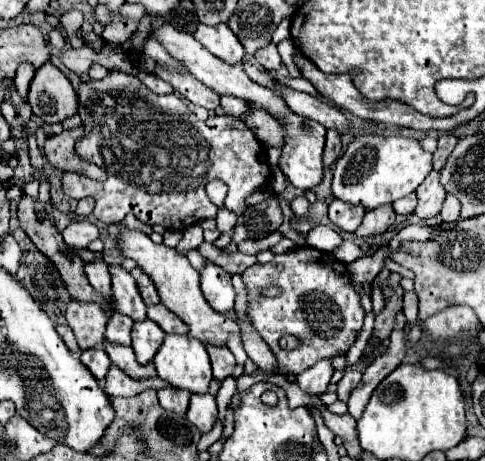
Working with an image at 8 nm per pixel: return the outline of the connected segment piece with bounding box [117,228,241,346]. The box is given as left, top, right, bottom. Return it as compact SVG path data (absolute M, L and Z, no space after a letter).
M127 228L121 232L121 240L117 242L117 248L127 258L133 258L137 262L137 266L141 266L151 276L151 280L155 282L157 292L161 296L161 302L189 326L189 332L187 332L189 338L195 338L195 340L203 342L205 346L227 346L229 332L241 334L241 328L235 320L225 318L225 314L215 312L207 304L207 300L199 288L201 286L199 272L189 264L187 256L181 256L173 248L167 248L163 244L153 244L149 236L141 234L137 230L127 230Z

